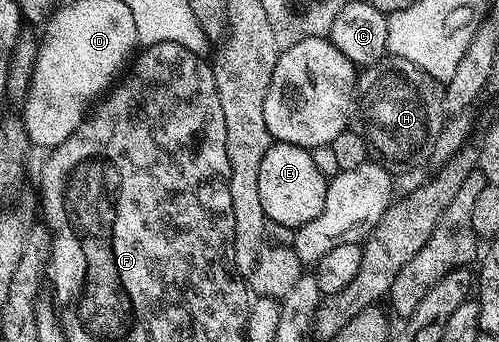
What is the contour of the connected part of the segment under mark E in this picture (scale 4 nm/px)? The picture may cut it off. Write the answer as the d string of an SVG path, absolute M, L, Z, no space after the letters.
M273 141L266 156L262 156L262 164L258 167L258 197L262 200L262 212L269 223L295 228L314 220L324 210L327 187L328 179L322 172L318 172L310 150L304 150L294 144Z

